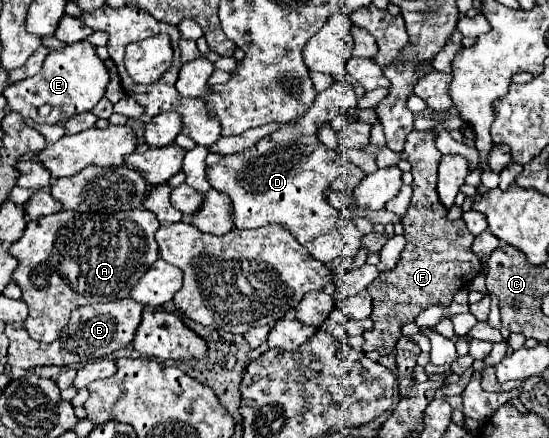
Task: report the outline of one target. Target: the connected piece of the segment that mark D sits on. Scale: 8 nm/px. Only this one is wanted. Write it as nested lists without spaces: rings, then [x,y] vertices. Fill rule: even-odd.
[[[349,80],[333,82],[327,90],[317,94],[313,106],[305,116],[295,120],[295,126],[283,126],[269,140],[265,138],[245,152],[223,156],[219,164],[207,168],[209,184],[219,192],[227,192],[233,202],[235,228],[243,230],[279,224],[321,262],[347,256],[353,258],[359,252],[365,234],[353,224],[351,216],[343,218],[343,214],[337,214],[323,196],[323,190],[337,178],[337,170],[329,166],[335,152],[327,150],[325,144],[317,140],[317,124],[331,122],[347,108],[356,108],[357,102],[357,94]]]

